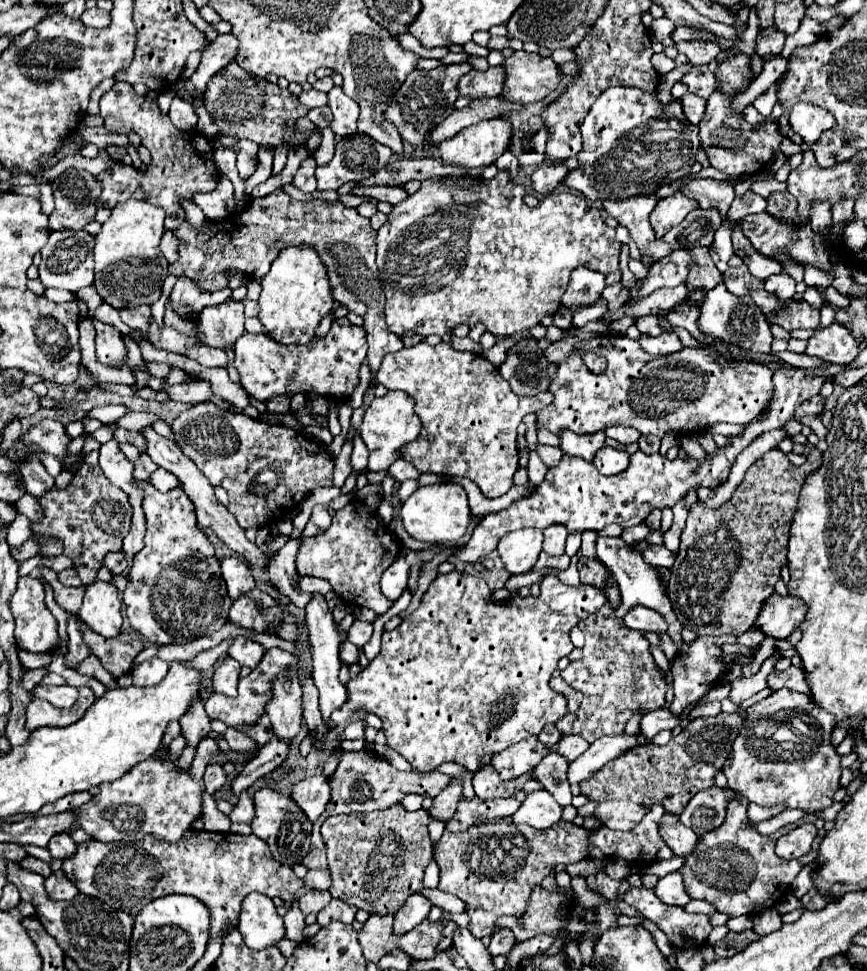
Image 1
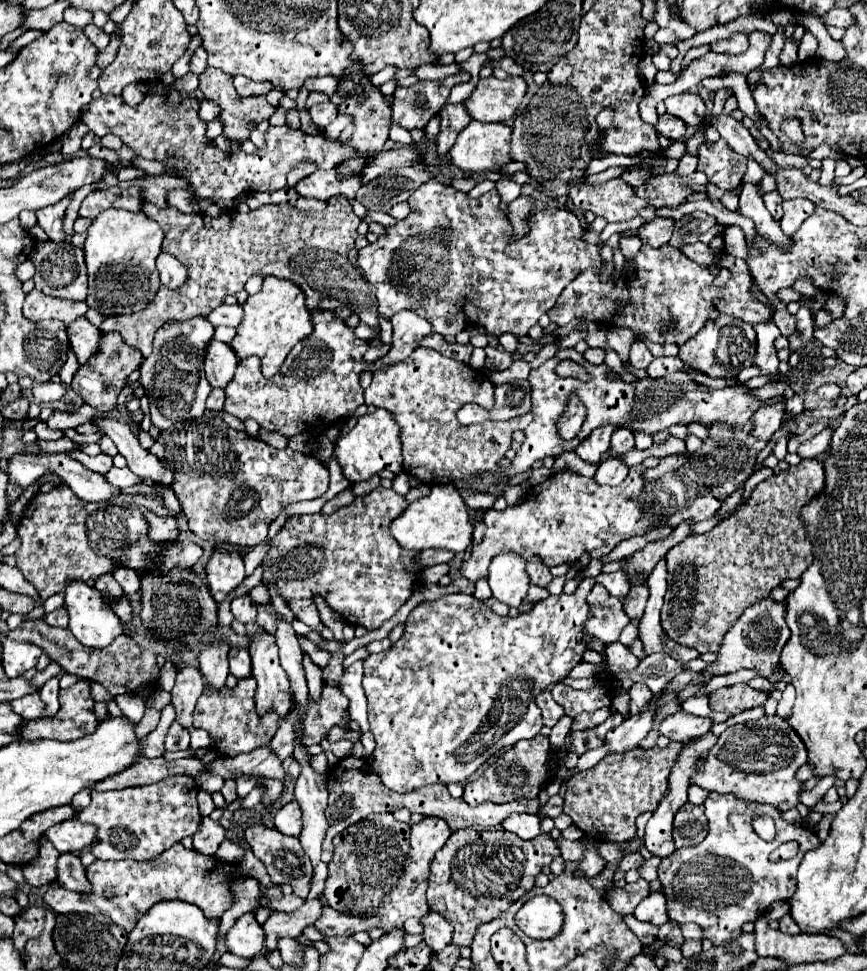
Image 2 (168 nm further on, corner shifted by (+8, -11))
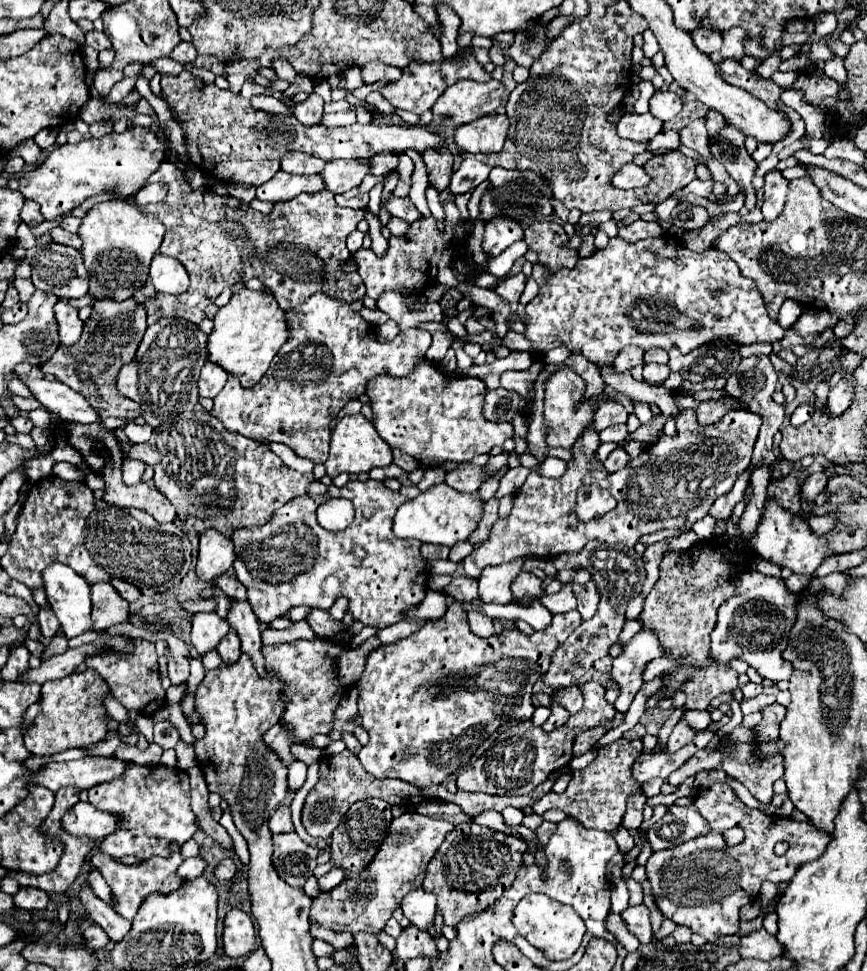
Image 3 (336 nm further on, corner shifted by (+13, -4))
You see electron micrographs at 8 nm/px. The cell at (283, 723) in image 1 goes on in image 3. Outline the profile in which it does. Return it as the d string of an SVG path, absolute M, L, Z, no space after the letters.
M232 601L232 609L226 619L242 641L242 653L250 655L250 659L260 675L266 675L266 667L264 667L264 659L262 659L260 623L258 623L258 617L254 615L252 607L248 605L248 601L244 601L244 603Z

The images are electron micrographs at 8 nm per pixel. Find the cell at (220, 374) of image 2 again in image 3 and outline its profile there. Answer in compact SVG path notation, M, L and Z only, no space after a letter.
M206 361L202 367L202 373L200 373L200 379L198 379L200 395L214 399L222 391L226 379L228 379L228 373L222 371L222 367L218 367L218 363Z

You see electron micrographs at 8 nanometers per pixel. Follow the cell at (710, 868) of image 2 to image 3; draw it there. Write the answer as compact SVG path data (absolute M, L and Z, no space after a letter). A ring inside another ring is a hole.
M724 783L700 791L694 797L694 805L708 821L710 833L690 839L678 847L652 853L646 863L646 873L662 915L678 925L690 927L692 933L702 935L710 943L722 935L738 933L738 911L740 907L756 901L764 881L788 883L802 863L818 859L830 843L830 835L810 827L810 823L750 809ZM730 827L742 827L746 831L744 841L734 847L726 845L724 839L724 831ZM778 841L790 843L790 849L782 857L772 851Z

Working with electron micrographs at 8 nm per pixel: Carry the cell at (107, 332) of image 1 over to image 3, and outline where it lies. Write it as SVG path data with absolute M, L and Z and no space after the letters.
M60 299L54 307L56 321L58 321L58 333L62 345L74 345L84 329L84 321L78 317L78 309L70 307L64 299Z

